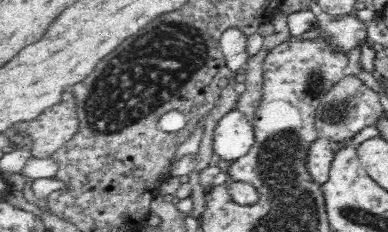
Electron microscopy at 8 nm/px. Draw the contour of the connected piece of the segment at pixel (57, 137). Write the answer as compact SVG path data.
M71 90L64 92L62 102L48 107L40 116L25 119L16 125L18 132L26 131L33 140L32 156L50 158L78 132L80 119L76 95Z

